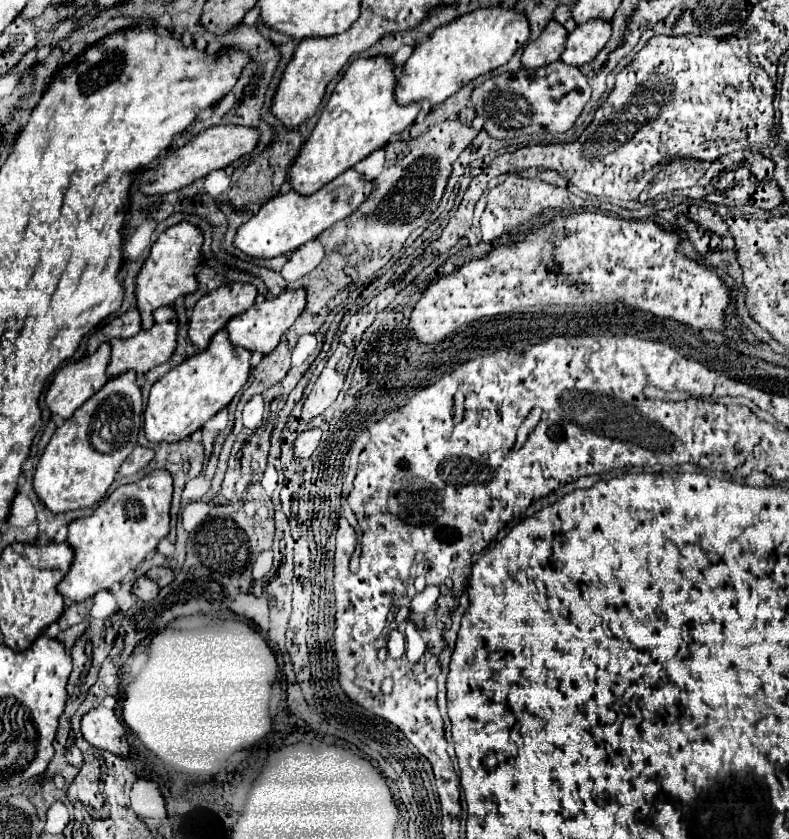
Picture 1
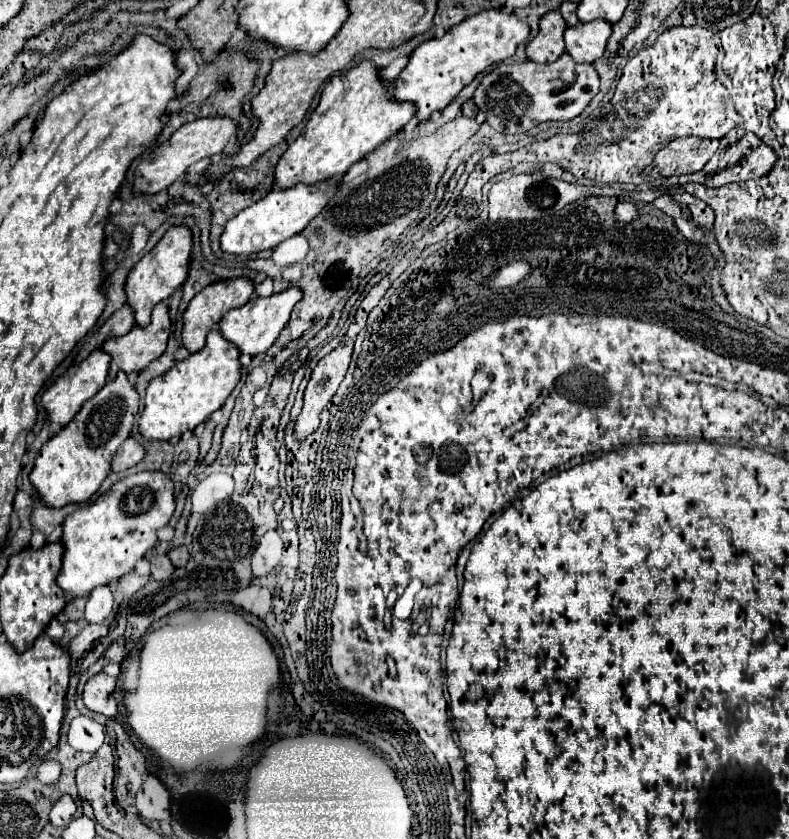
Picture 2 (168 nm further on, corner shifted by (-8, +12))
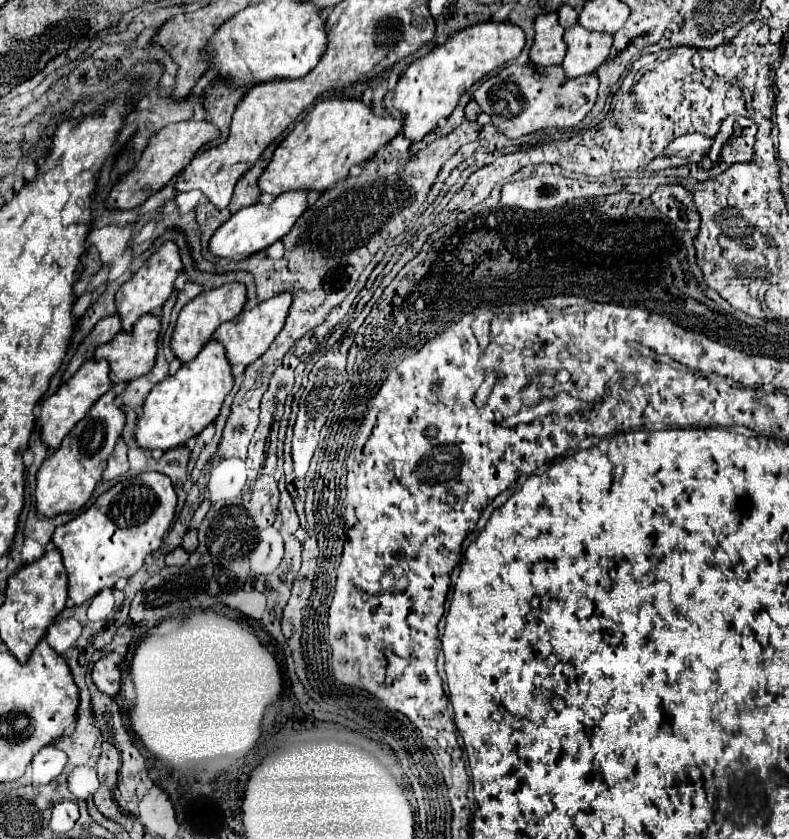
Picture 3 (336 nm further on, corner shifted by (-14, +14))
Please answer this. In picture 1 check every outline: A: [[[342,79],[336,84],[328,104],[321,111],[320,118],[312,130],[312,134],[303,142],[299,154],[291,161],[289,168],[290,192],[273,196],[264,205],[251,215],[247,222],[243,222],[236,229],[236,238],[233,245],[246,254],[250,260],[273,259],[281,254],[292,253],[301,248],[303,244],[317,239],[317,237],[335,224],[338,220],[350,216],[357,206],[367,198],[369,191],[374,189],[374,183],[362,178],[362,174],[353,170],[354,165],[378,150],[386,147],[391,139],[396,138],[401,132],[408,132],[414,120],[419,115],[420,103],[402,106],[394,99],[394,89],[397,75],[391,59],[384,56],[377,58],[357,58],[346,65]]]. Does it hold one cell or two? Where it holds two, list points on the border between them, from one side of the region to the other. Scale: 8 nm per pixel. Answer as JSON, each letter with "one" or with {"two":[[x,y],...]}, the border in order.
{"A":{"two":[[352,169],[346,169],[312,193],[302,194],[291,190]]}}

